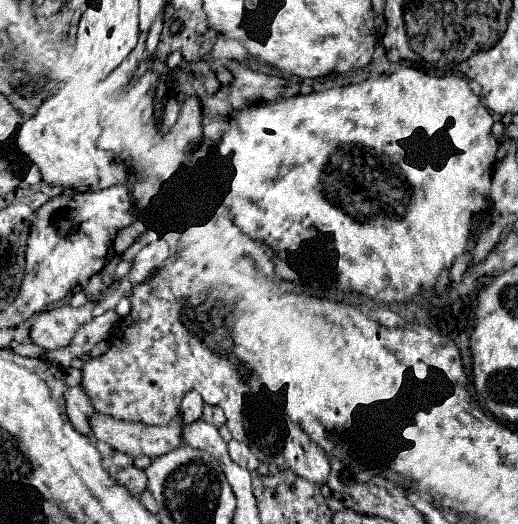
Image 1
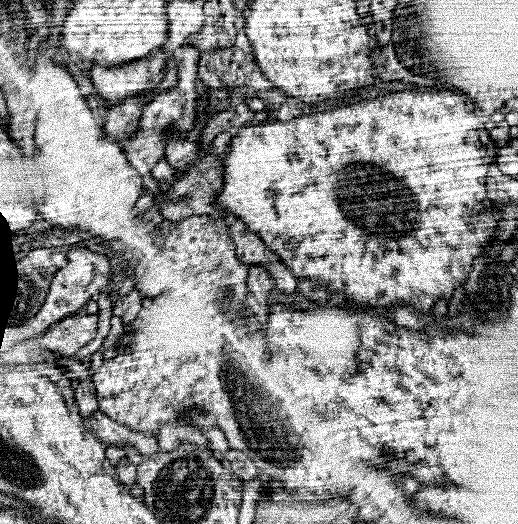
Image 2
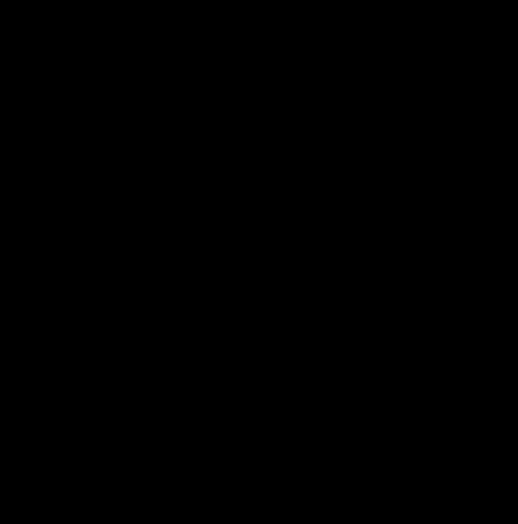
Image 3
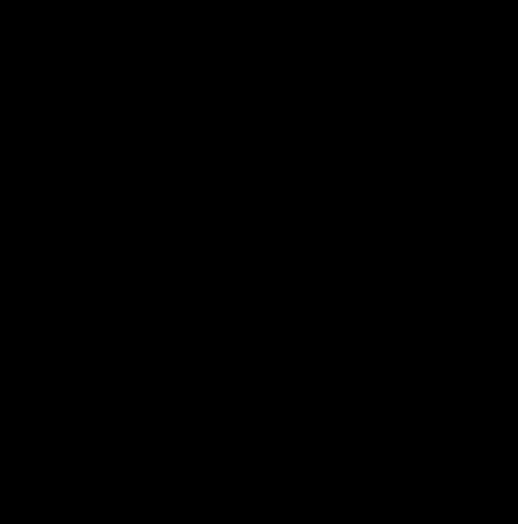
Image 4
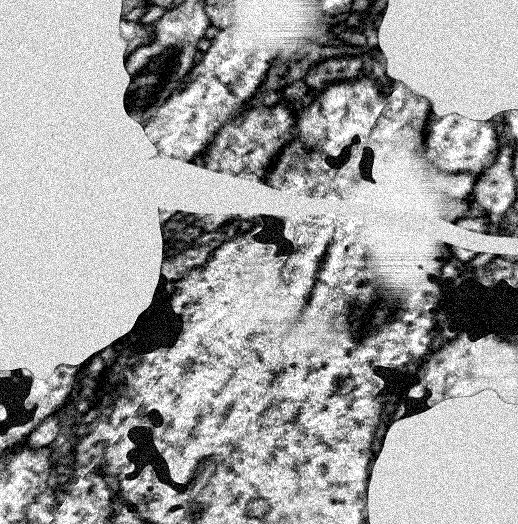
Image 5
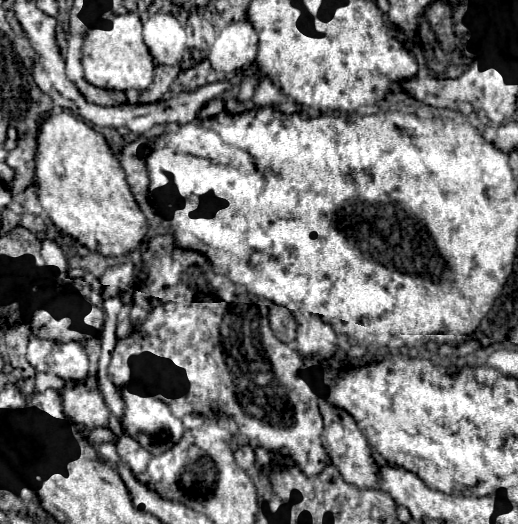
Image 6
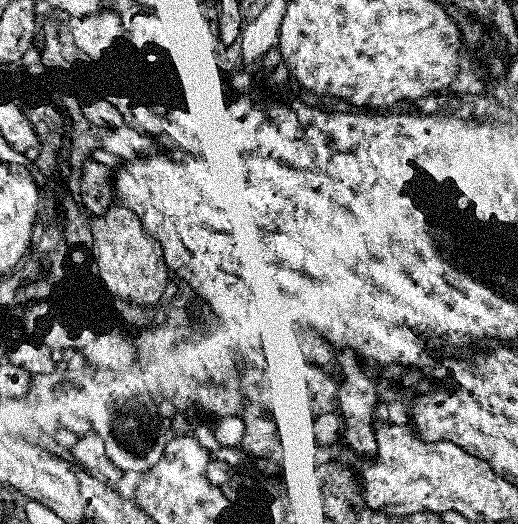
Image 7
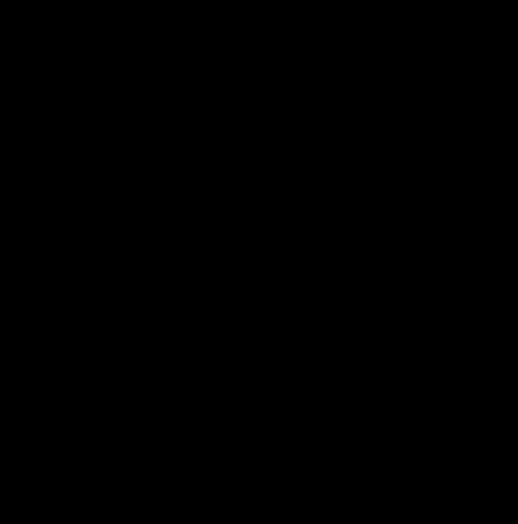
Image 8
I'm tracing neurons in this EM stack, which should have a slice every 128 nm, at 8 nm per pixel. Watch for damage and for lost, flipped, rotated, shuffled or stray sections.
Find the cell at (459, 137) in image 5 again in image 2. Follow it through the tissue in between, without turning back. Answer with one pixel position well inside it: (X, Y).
(119, 19)

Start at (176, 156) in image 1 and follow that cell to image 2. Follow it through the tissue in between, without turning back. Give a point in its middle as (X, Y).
(178, 153)

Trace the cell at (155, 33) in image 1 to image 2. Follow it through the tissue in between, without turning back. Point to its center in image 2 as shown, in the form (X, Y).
(177, 109)

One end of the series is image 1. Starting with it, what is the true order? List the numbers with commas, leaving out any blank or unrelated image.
1, 2, 6, 7, 5

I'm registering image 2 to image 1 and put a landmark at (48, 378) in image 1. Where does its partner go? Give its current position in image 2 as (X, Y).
(63, 381)

